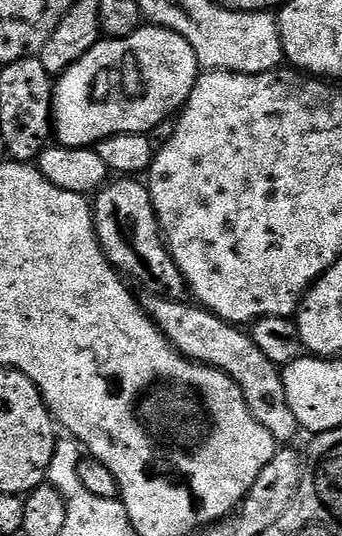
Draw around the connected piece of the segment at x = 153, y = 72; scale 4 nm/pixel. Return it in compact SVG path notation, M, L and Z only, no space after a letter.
M143 26L138 32L127 38L119 38L118 40L102 38L97 41L95 47L87 50L87 54L83 54L83 58L79 58L79 62L75 62L75 66L71 66L64 74L56 77L53 89L53 127L56 143L62 144L64 148L92 148L100 144L101 141L119 134L135 134L136 132L148 134L152 128L159 126L159 122L168 120L174 114L180 113L195 86L198 75L199 65L195 58L195 50L191 50L187 38L183 38L177 32L172 32L170 28Z

